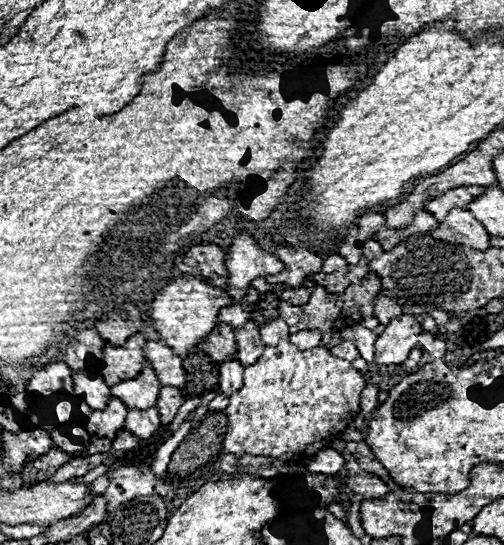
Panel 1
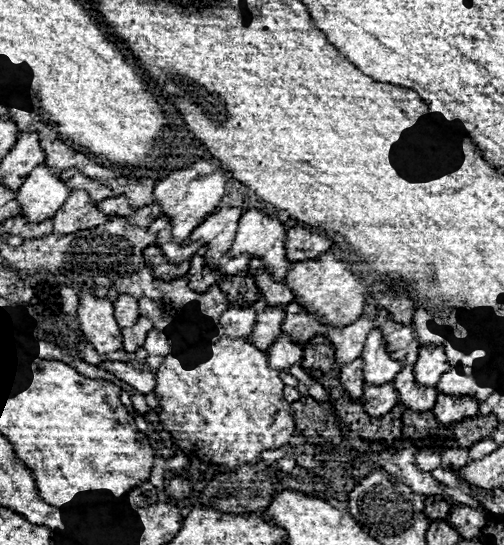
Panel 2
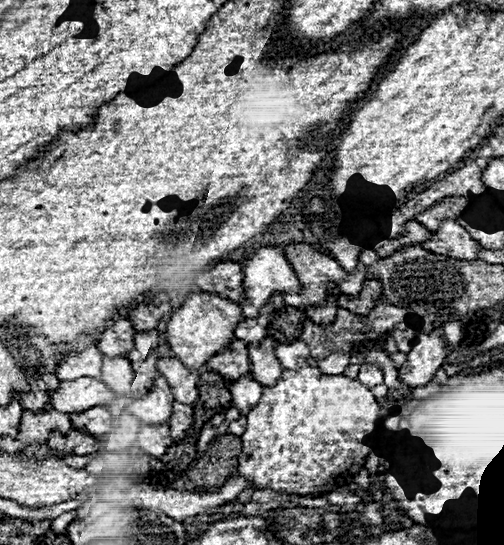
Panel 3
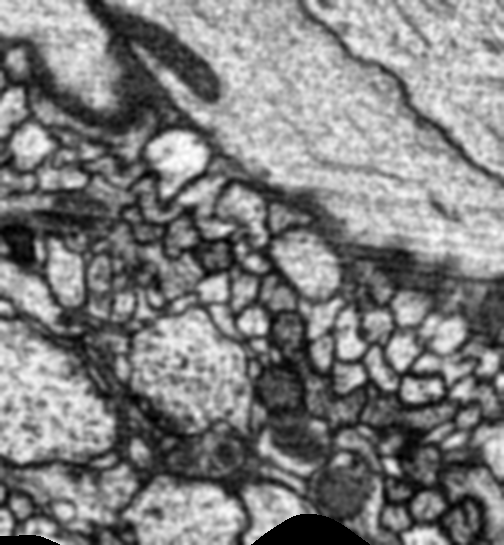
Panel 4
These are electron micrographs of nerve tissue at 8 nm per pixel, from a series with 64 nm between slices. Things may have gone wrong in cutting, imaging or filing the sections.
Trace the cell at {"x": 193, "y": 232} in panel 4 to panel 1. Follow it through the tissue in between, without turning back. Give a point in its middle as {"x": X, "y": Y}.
{"x": 298, "y": 296}

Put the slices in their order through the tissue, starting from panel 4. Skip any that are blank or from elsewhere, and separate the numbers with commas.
4, 2, 3, 1

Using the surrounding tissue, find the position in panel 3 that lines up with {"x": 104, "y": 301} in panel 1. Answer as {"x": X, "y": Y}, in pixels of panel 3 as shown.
{"x": 144, "y": 293}

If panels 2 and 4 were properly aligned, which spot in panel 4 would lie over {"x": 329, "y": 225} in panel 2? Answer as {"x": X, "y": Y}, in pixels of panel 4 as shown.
{"x": 306, "y": 205}

